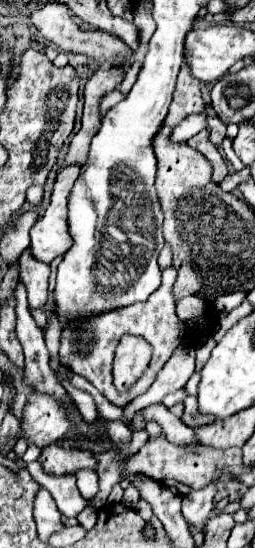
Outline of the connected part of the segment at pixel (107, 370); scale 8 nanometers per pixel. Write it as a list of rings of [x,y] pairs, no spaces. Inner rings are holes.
[[[170,266],[162,274],[160,288],[146,302],[138,302],[138,304],[132,304],[132,306],[126,306],[126,308],[116,308],[116,310],[104,312],[104,314],[100,314],[96,318],[90,318],[90,320],[70,322],[62,330],[60,362],[64,366],[68,366],[72,372],[76,372],[76,374],[84,376],[86,380],[90,380],[116,406],[126,406],[138,394],[144,394],[152,386],[152,382],[156,380],[156,374],[168,362],[168,358],[172,356],[172,352],[176,350],[176,346],[180,344],[180,340],[184,336],[182,320],[176,316],[174,300],[172,300],[174,278],[176,278],[176,270]],[[122,334],[144,336],[152,344],[152,348],[154,348],[154,354],[152,354],[152,360],[150,360],[150,368],[146,370],[146,374],[142,374],[142,378],[134,384],[134,388],[130,388],[128,394],[118,394],[116,388],[114,388],[114,384],[112,384],[114,348],[116,348],[116,344],[118,344],[118,340],[120,340]]]

